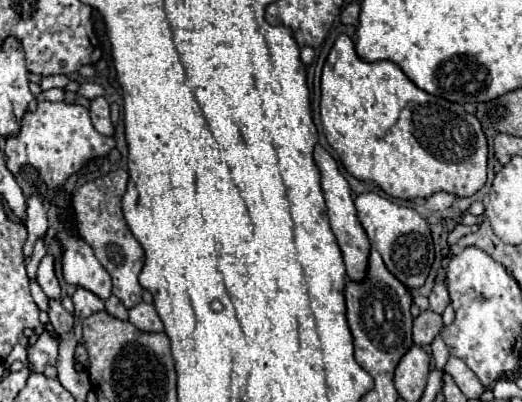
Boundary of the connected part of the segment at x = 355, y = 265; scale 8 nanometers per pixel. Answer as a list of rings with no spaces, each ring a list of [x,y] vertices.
[[[315,145],[313,157],[315,157],[315,165],[319,167],[319,173],[321,173],[321,191],[325,195],[329,223],[331,223],[331,229],[333,229],[333,233],[337,237],[339,247],[341,247],[341,253],[343,253],[343,259],[345,259],[345,267],[347,267],[347,275],[353,281],[361,281],[365,277],[365,271],[367,271],[367,257],[369,257],[369,247],[371,245],[369,245],[365,229],[361,227],[361,223],[357,219],[357,211],[355,211],[355,205],[353,205],[349,183],[341,175],[341,171],[337,167],[337,161],[321,145]]]

